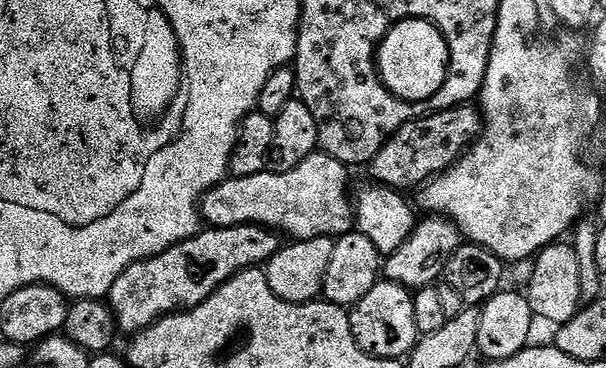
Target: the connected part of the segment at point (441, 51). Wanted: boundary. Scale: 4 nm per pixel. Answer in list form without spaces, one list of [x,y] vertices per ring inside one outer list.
[[[403,19],[396,23],[386,33],[386,37],[380,42],[380,50],[376,53],[376,68],[380,70],[380,79],[399,99],[406,103],[427,103],[438,89],[442,89],[442,81],[446,81],[448,72],[448,62],[450,53],[448,52],[448,42],[446,37],[430,21],[425,19]]]

